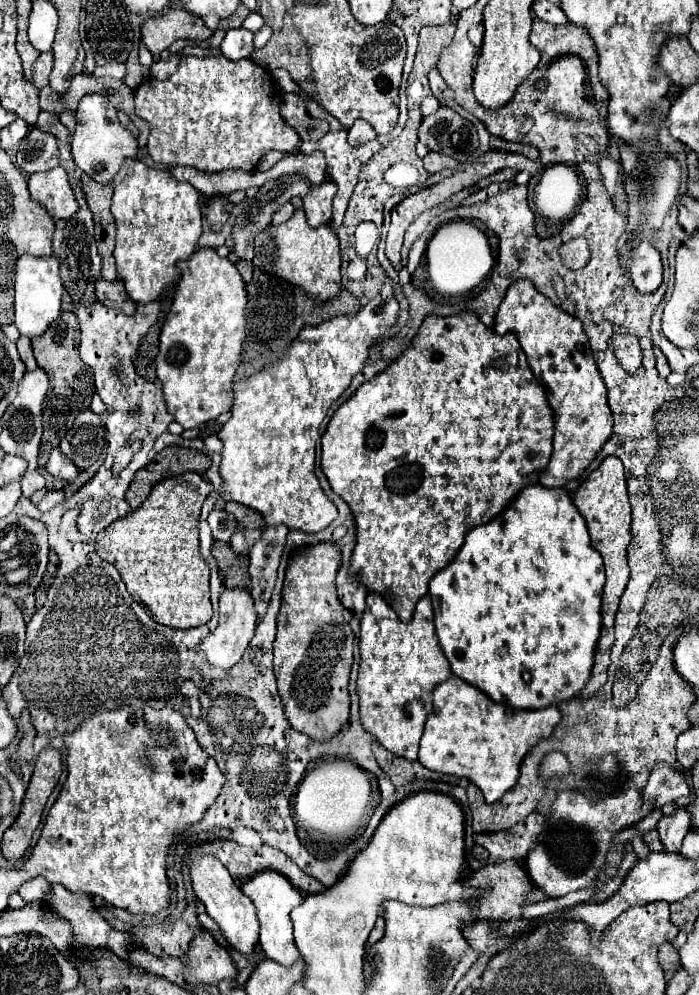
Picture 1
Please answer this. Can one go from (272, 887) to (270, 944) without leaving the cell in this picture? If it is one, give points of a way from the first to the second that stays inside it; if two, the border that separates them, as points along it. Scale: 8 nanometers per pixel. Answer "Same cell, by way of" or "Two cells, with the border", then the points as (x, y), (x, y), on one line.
Same cell, by way of (275, 916)

